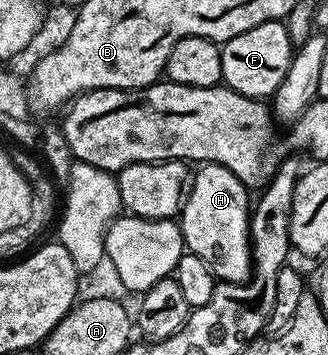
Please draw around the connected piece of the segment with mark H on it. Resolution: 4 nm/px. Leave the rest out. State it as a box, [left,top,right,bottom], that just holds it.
[179,162,253,282]

